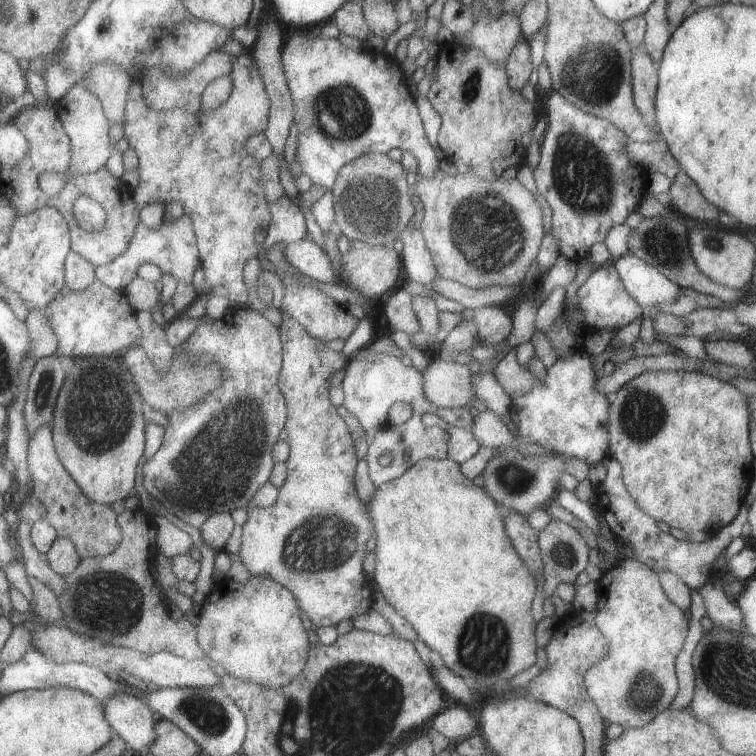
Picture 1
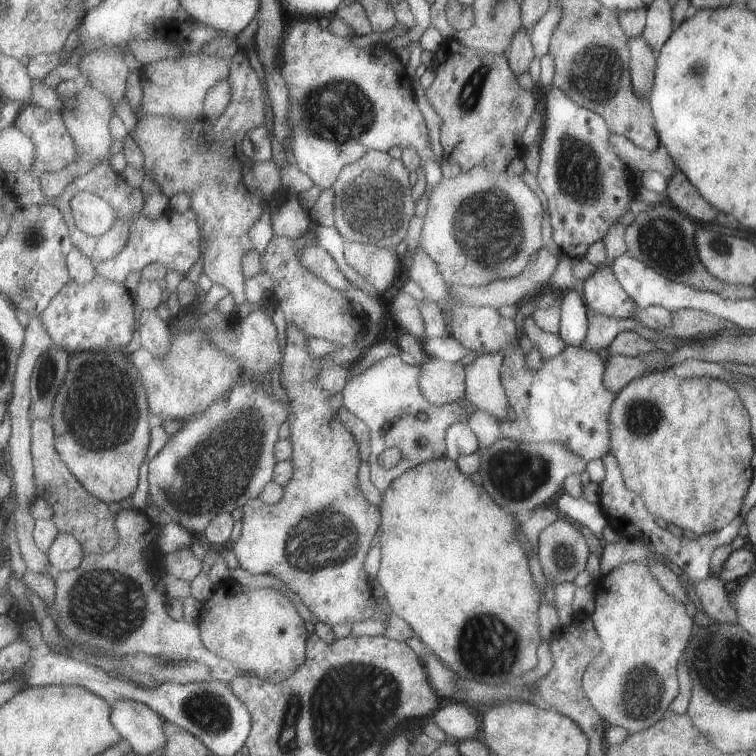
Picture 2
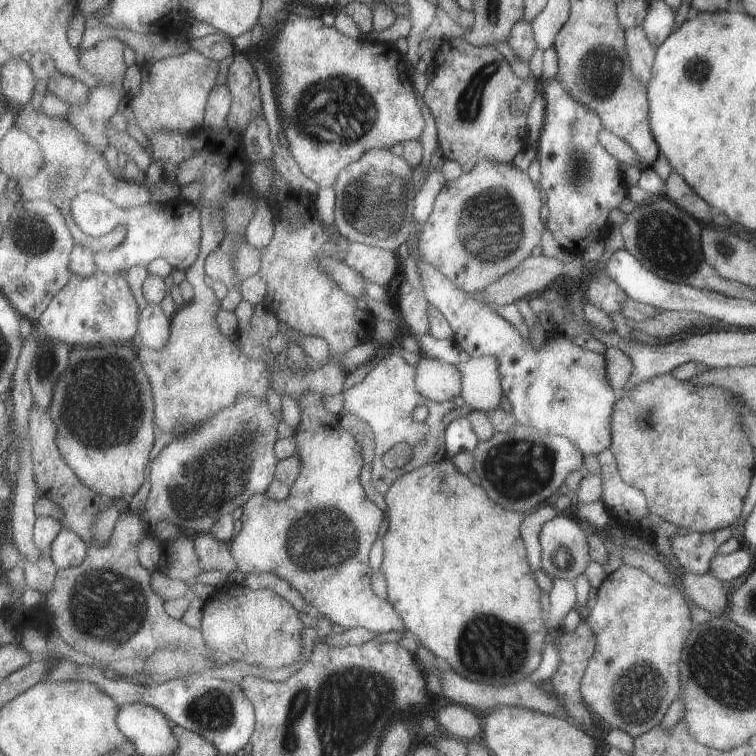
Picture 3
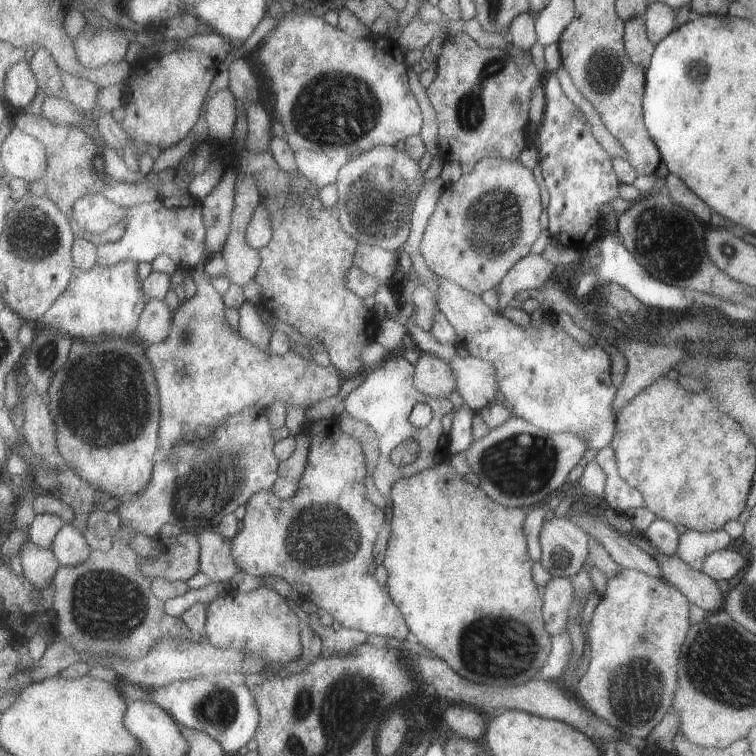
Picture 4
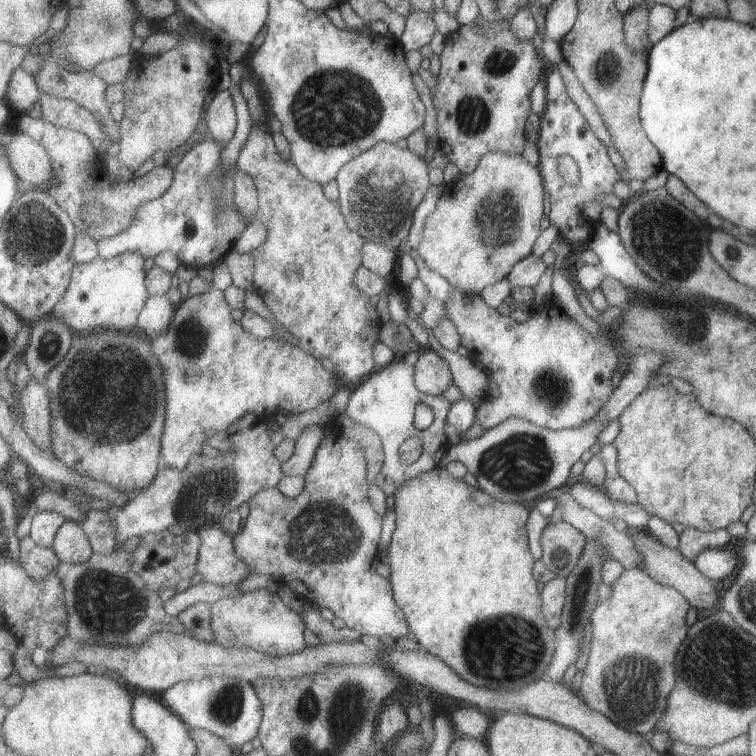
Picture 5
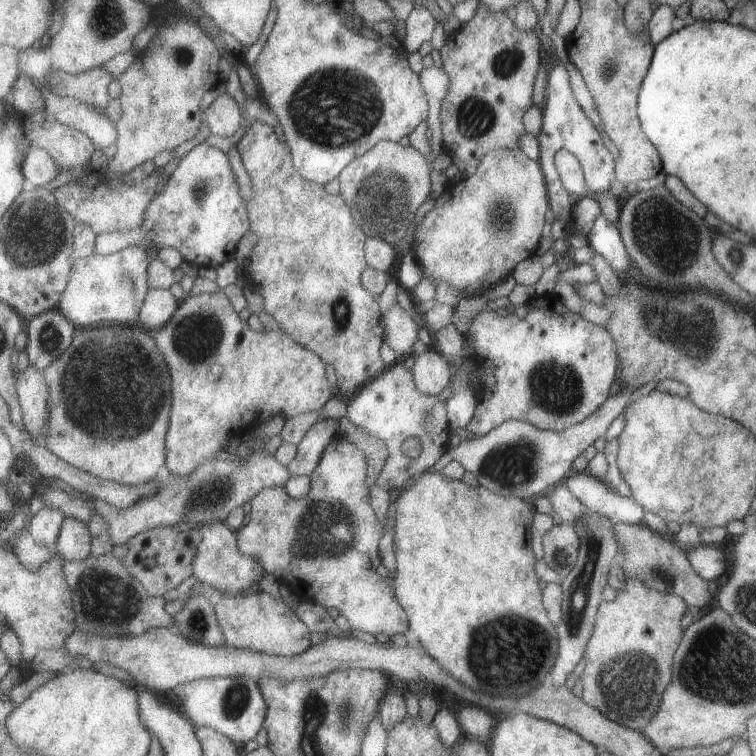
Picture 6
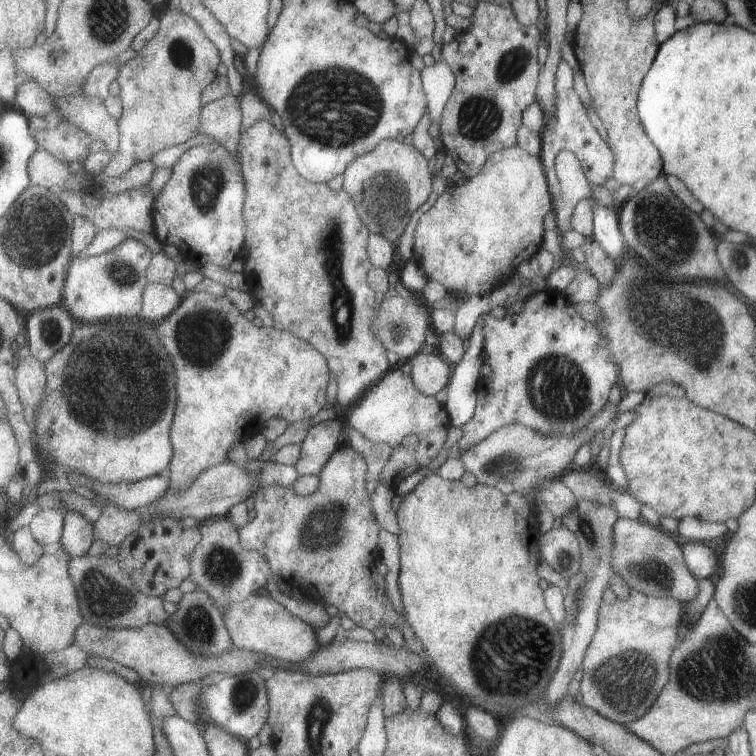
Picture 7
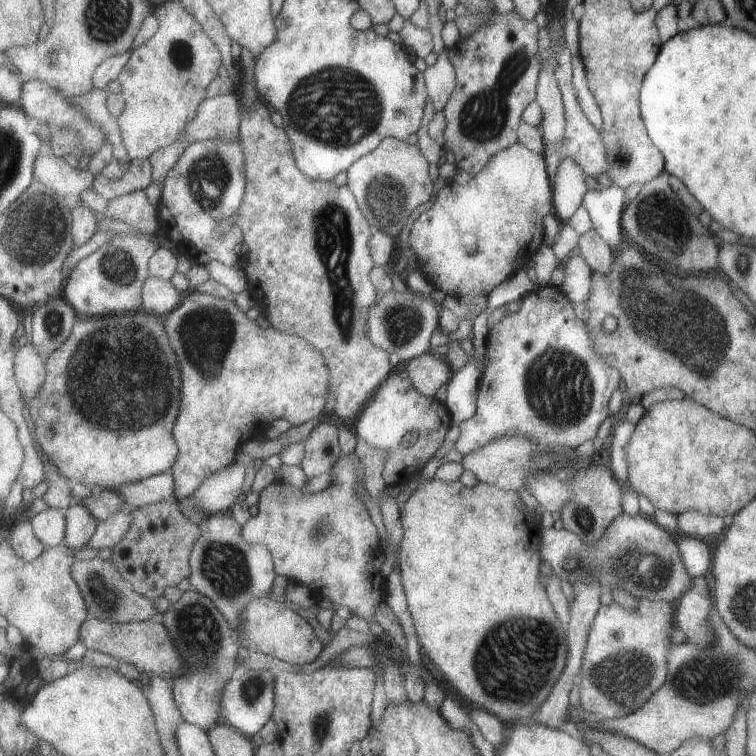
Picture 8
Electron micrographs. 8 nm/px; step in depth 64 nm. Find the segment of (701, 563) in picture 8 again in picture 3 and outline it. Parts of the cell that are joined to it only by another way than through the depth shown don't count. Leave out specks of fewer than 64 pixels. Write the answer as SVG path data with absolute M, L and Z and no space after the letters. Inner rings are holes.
M737 548L735 552L727 556L715 556L709 562L709 574L719 578L723 584L729 584L733 578L747 574L747 570L753 568L755 554L747 548Z

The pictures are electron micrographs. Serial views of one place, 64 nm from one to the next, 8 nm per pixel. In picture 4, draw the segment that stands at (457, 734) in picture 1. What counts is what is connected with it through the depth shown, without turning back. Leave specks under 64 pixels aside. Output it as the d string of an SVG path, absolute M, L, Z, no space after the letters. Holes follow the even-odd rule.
M449 704L441 720L449 726L449 730L457 732L465 740L481 742L485 736L485 722L479 712L475 712L471 706Z

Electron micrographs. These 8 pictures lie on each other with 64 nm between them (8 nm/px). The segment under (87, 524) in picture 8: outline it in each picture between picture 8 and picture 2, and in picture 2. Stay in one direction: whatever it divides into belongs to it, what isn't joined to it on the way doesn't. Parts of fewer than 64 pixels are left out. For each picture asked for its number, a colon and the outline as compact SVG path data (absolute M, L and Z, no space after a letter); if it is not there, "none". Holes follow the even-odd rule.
2: M59 534L51 546L49 558L57 572L73 572L85 562L87 554L83 550L83 544L73 534Z
3: M63 528L53 542L53 560L59 566L59 570L79 568L89 556L89 544L73 530Z
4: M67 522L67 526L59 532L59 536L53 544L53 552L57 554L61 566L69 568L69 566L85 564L91 558L93 548L89 546L89 542L81 530L77 526L73 526L71 522Z
5: M67 520L61 526L53 550L57 552L61 562L71 562L71 564L87 562L87 560L91 560L91 556L95 556L85 530L81 528L81 524L77 524L73 520Z
6: M67 516L61 536L57 540L57 550L61 556L65 556L67 562L73 560L87 560L91 558L91 532L89 526L77 518Z
7: M69 510L65 518L65 534L61 546L73 558L79 558L79 556L87 556L93 542L95 542L95 524L91 524L79 512Z

